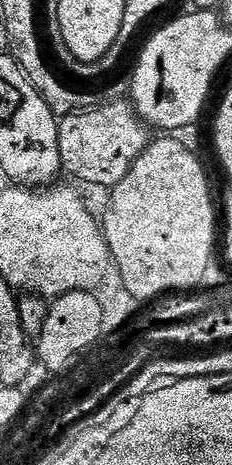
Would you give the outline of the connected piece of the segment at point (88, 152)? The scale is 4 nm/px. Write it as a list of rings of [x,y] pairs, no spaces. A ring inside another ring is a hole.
[[[113,102],[104,108],[99,108],[94,112],[79,112],[73,116],[65,116],[59,121],[58,130],[58,150],[60,151],[60,163],[63,171],[72,176],[77,176],[80,180],[85,180],[88,184],[97,184],[100,188],[111,190],[118,182],[122,182],[134,166],[140,155],[146,151],[150,143],[149,129],[143,120],[136,114],[131,103]]]

